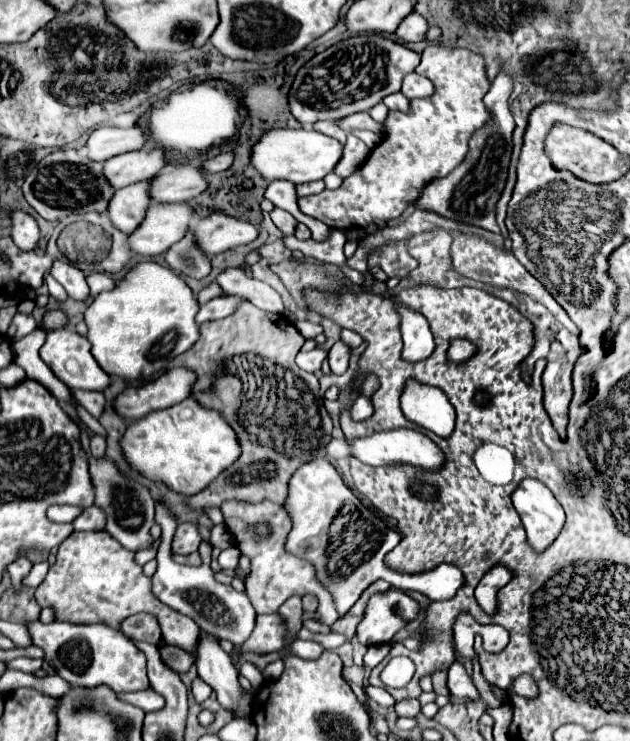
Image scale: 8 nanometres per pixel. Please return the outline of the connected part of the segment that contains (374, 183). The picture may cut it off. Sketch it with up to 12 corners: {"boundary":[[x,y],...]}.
{"boundary":[[430,44],[434,94],[390,112],[338,190],[300,198],[336,230],[382,230],[490,120],[484,58]]}

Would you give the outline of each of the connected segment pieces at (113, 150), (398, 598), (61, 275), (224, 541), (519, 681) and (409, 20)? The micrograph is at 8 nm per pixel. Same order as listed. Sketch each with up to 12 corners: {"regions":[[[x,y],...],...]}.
{"regions":[[[100,126],[88,140],[90,158],[144,148],[142,128]],[[400,590],[368,600],[356,638],[388,644],[418,616]],[[54,260],[50,274],[74,300],[88,298],[84,272]],[[224,526],[210,530],[210,544],[224,550],[232,538]],[[528,674],[512,682],[506,694],[532,700],[538,696],[536,680]],[[412,12],[396,36],[404,42],[426,40],[428,18]]]}

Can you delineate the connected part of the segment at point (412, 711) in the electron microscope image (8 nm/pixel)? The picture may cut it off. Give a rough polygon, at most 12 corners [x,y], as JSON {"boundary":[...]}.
{"boundary":[[418,700],[394,704],[398,716],[416,718],[420,714]]}

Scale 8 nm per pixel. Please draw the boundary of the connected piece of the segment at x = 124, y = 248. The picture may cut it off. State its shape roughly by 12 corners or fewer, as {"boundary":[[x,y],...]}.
{"boundary":[[114,226],[112,250],[102,262],[82,270],[116,274],[132,258],[128,234]]}

